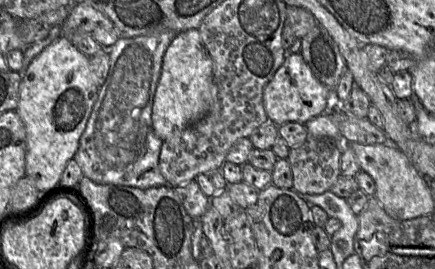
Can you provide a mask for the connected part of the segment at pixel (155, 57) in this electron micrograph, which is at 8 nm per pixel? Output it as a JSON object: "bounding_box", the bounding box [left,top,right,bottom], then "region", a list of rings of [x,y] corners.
{"bounding_box":[73,30,177,189],"region":[[[163,30],[151,35],[119,38],[108,49],[109,74],[99,88],[97,101],[73,158],[82,169],[83,176],[101,185],[141,189],[168,185],[159,168],[164,141],[154,132],[152,107],[164,54],[177,34]]]}

